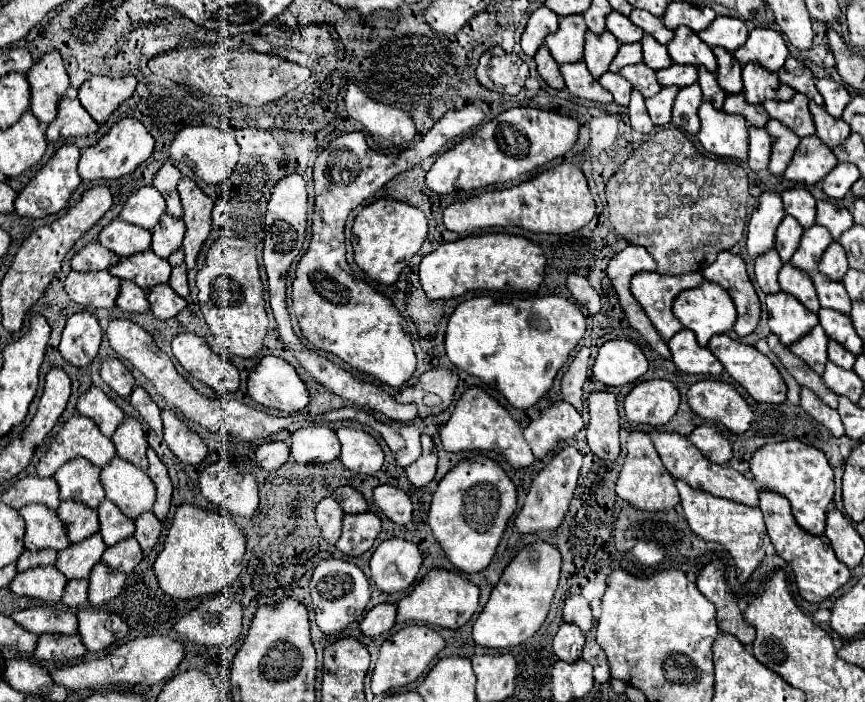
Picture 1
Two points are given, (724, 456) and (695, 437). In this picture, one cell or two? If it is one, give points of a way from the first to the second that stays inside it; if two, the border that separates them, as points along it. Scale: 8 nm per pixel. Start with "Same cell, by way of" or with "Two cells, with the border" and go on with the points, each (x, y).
Same cell, by way of (712, 443)

